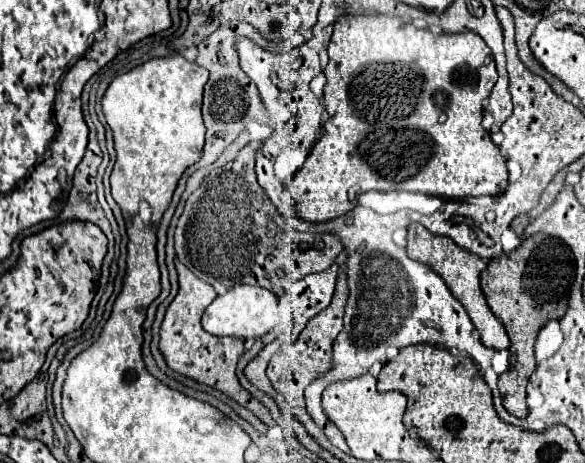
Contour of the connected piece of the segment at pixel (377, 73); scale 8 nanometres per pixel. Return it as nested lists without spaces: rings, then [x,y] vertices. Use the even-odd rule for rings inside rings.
[[[343,16],[339,22],[333,26],[333,36],[327,44],[327,54],[329,62],[323,70],[327,82],[323,90],[323,102],[327,110],[327,120],[325,120],[325,134],[315,142],[311,154],[307,156],[305,164],[301,170],[287,182],[287,190],[291,198],[295,200],[295,212],[299,218],[309,220],[309,222],[327,222],[333,218],[339,218],[347,214],[349,210],[355,208],[355,200],[349,198],[349,188],[359,188],[359,192],[369,192],[369,190],[409,190],[409,192],[421,192],[421,194],[431,194],[439,196],[445,200],[463,200],[465,196],[499,196],[507,188],[507,164],[505,158],[501,156],[499,148],[491,142],[489,132],[481,126],[483,120],[483,102],[489,98],[489,92],[493,90],[497,82],[497,70],[495,62],[491,56],[489,46],[483,42],[483,38],[475,32],[461,32],[461,34],[431,34],[427,28],[419,30],[411,22],[403,22],[397,16]]]

